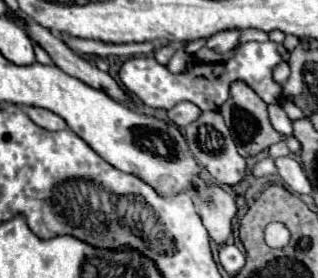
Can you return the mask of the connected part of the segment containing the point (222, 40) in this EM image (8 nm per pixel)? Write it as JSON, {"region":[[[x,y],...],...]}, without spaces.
{"region":[[[222,30],[218,34],[212,34],[208,38],[208,48],[218,52],[218,54],[226,54],[230,50],[234,50],[234,46],[240,42],[240,32],[238,30]]]}

